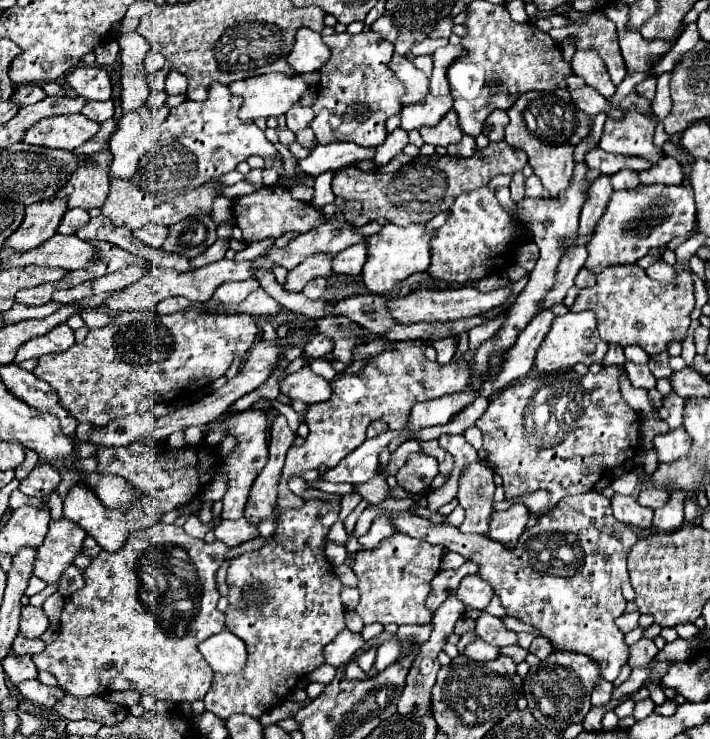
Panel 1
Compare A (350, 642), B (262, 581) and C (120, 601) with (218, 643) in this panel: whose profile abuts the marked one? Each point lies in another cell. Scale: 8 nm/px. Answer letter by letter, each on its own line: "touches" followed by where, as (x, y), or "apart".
A: apart
B: touches (245, 650)
C: touches (202, 654)

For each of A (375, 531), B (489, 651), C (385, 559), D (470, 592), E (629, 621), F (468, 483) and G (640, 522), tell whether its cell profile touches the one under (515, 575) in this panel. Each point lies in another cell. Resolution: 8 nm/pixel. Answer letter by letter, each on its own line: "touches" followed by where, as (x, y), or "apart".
A: touches (393, 523)
B: apart
C: touches (421, 539)
D: touches (486, 581)
E: touches (617, 625)
F: touches (472, 533)
G: touches (617, 519)

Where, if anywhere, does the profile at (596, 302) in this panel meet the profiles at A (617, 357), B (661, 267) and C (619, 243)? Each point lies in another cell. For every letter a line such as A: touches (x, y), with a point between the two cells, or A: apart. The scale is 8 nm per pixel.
A: touches (616, 343)
B: touches (663, 280)
C: touches (615, 266)

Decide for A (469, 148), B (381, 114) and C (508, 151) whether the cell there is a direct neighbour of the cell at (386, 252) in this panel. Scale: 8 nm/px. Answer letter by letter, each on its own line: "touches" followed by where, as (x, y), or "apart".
A: apart
B: apart
C: touches (405, 226)

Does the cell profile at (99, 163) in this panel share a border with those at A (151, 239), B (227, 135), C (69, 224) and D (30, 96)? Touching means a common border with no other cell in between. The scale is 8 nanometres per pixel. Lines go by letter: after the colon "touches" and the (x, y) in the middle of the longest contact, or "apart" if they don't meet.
A: apart
B: touches (107, 193)
C: touches (78, 207)
D: apart

